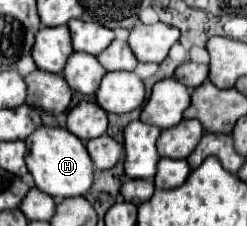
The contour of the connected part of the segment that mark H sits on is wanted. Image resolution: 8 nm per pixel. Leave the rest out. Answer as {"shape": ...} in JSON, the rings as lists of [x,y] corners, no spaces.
{"shape":[[[42,125],[26,139],[26,145],[28,145],[26,165],[40,191],[52,195],[58,203],[66,197],[78,197],[90,191],[94,183],[94,163],[86,151],[86,145],[68,129]]]}

